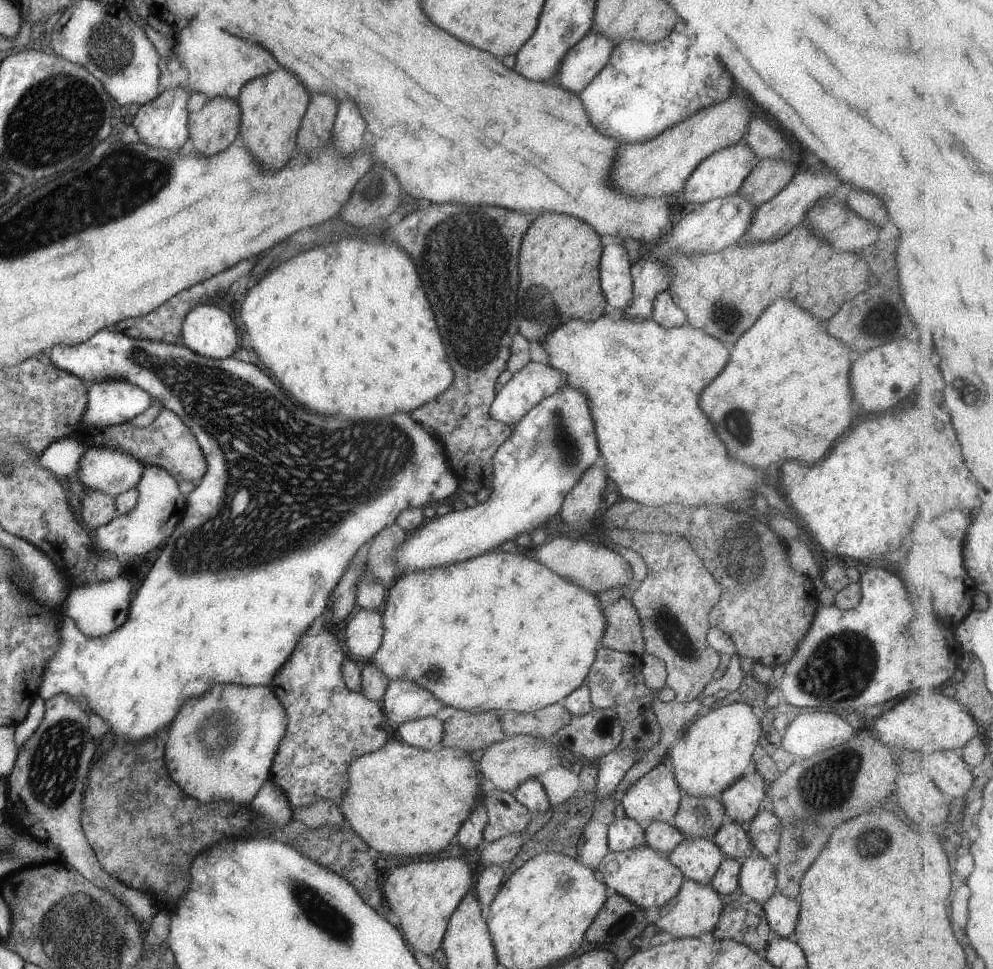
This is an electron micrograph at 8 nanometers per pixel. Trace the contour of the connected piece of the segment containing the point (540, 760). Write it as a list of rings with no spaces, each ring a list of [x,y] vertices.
[[[515,735],[504,737],[487,745],[479,761],[475,762],[478,771],[489,780],[495,789],[513,793],[527,779],[537,778],[546,770],[556,767],[561,762],[561,753],[555,742],[538,739],[531,735]]]

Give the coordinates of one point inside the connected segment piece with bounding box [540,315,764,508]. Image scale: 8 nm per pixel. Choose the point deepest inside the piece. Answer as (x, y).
(641, 381)

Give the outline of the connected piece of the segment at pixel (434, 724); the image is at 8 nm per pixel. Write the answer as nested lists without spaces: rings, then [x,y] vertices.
[[[429,715],[408,720],[397,725],[397,736],[401,742],[415,748],[429,750],[439,746],[442,739],[442,722]]]

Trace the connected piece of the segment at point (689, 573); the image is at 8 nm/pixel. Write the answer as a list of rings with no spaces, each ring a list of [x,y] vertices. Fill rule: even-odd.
[[[607,529],[605,534],[610,545],[629,548],[643,558],[646,576],[625,596],[640,618],[644,652],[665,663],[664,686],[675,693],[675,701],[688,703],[695,700],[718,672],[720,654],[707,644],[706,632],[710,627],[707,615],[721,595],[720,584],[703,567],[683,536],[623,529]]]

